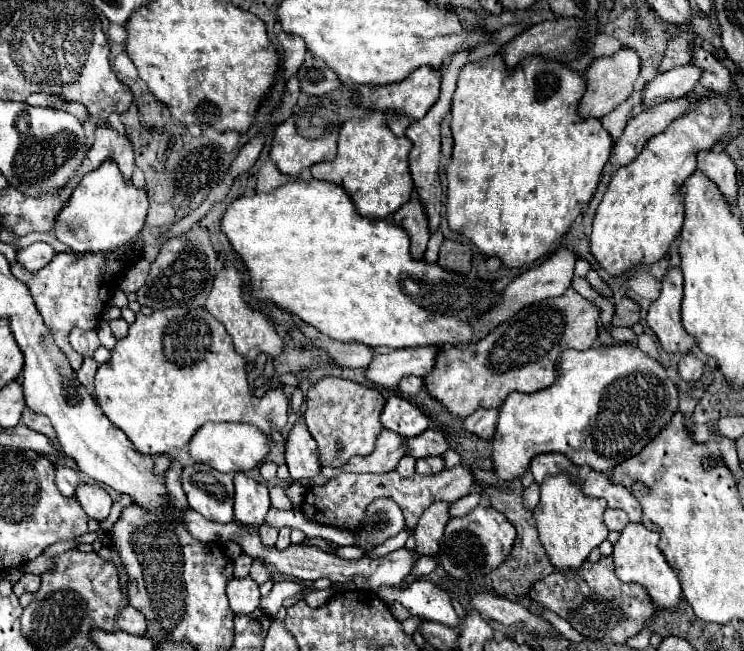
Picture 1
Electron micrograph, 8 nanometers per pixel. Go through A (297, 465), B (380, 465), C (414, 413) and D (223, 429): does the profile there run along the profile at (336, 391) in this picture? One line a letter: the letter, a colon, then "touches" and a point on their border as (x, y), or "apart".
A: touches (314, 440)
B: touches (356, 455)
C: touches (382, 412)
D: apart

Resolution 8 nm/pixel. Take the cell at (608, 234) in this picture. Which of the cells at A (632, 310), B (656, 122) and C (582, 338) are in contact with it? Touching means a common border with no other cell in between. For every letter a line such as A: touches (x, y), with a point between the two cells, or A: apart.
A: apart
B: touches (657, 134)
C: apart

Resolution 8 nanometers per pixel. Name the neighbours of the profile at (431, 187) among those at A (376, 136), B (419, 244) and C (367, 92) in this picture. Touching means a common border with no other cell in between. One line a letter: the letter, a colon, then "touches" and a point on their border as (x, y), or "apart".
A: touches (408, 159)
B: touches (424, 210)
C: touches (436, 101)

